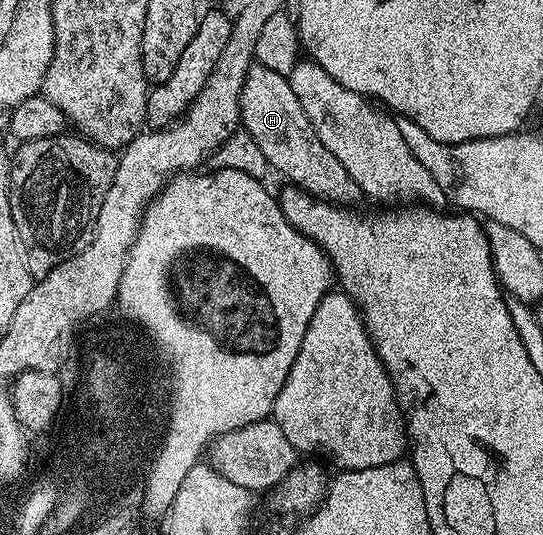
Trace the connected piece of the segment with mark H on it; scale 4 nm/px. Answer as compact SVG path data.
M254 62L243 81L240 126L254 138L268 166L278 171L292 186L334 205L357 205L363 199L361 186L339 165L339 160L319 141L319 133L307 121L299 97L295 97L286 76Z

